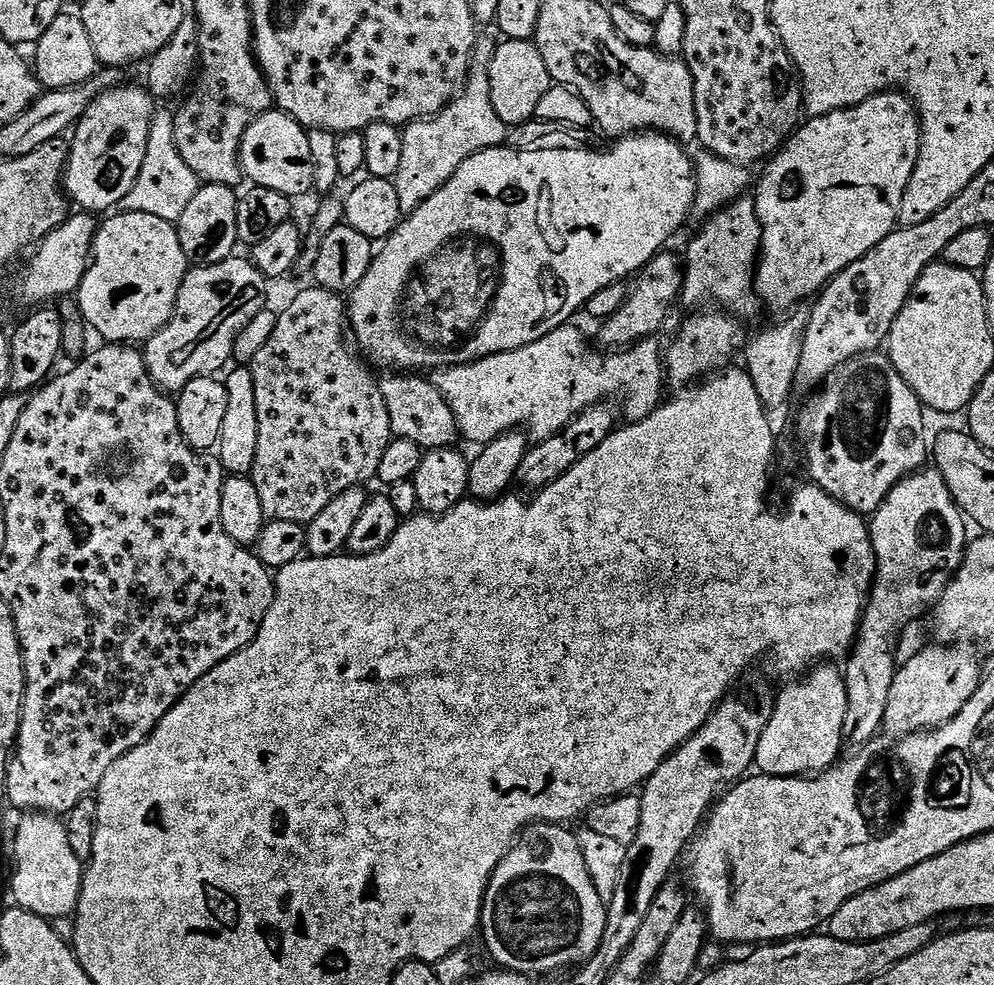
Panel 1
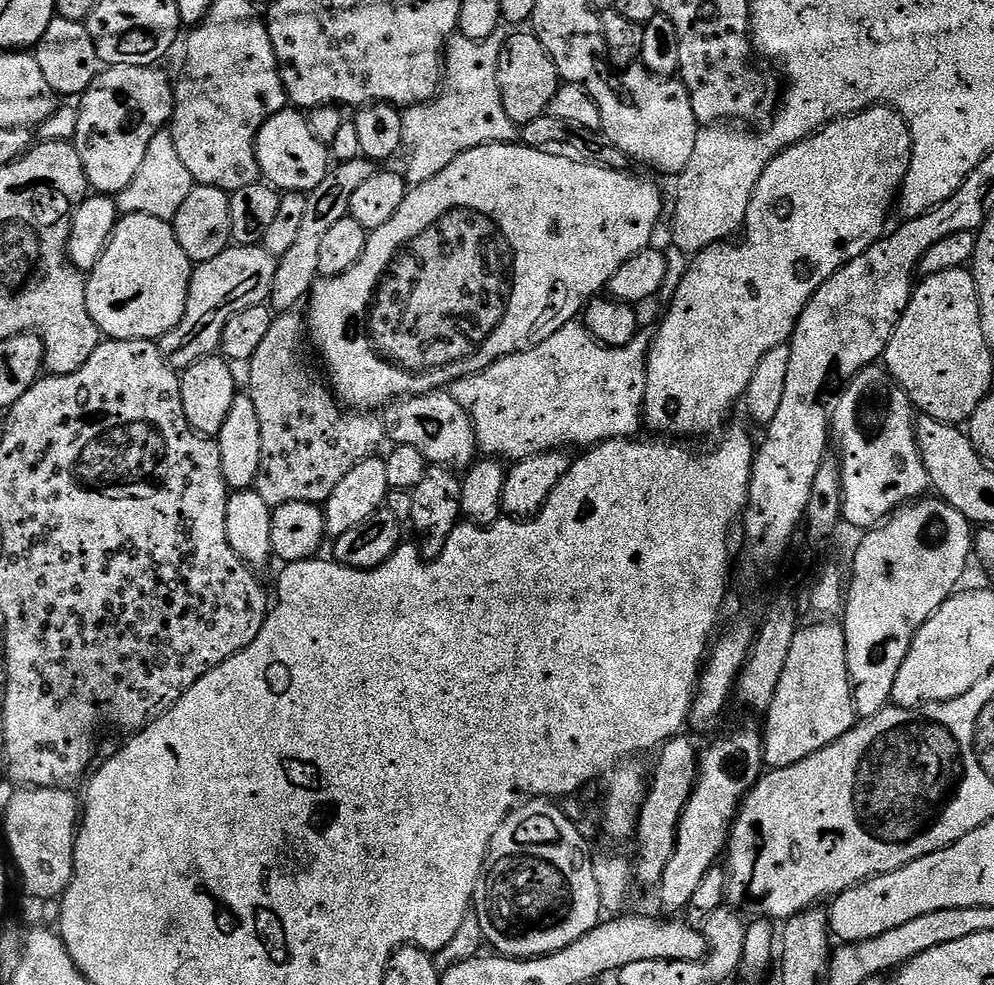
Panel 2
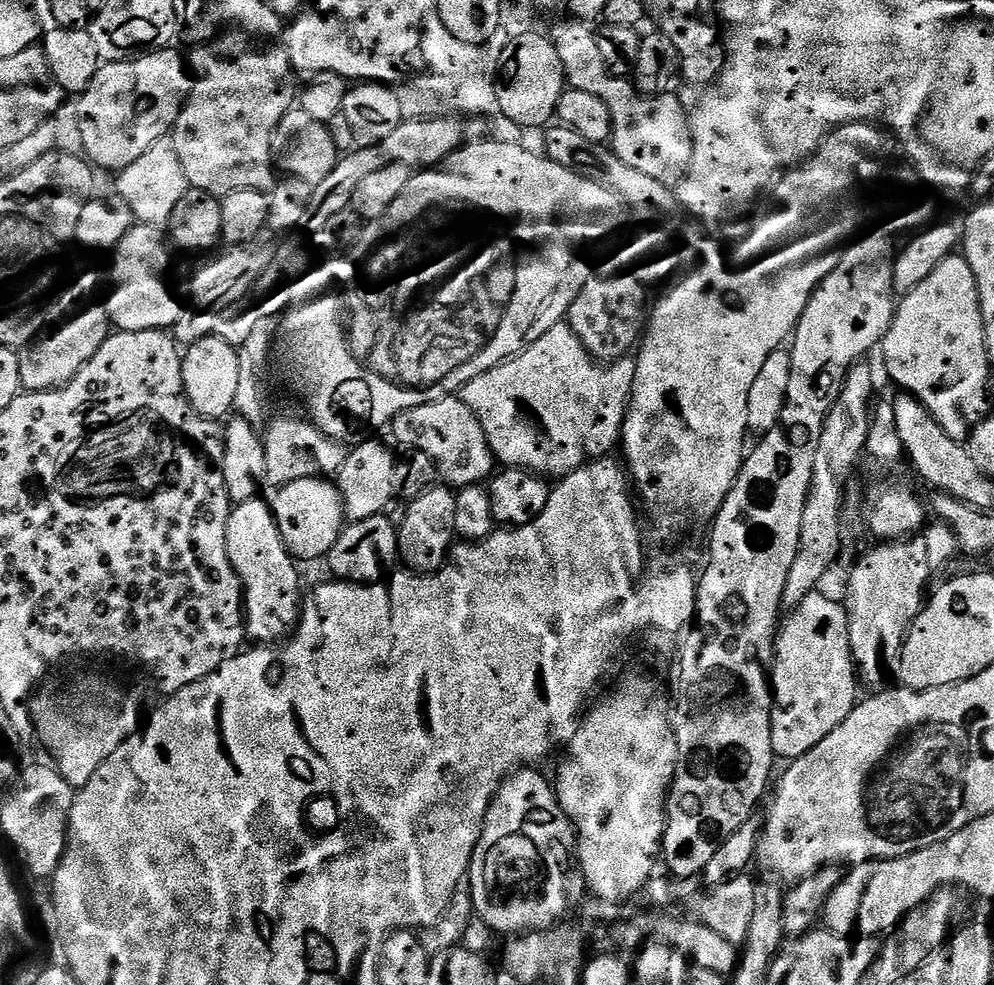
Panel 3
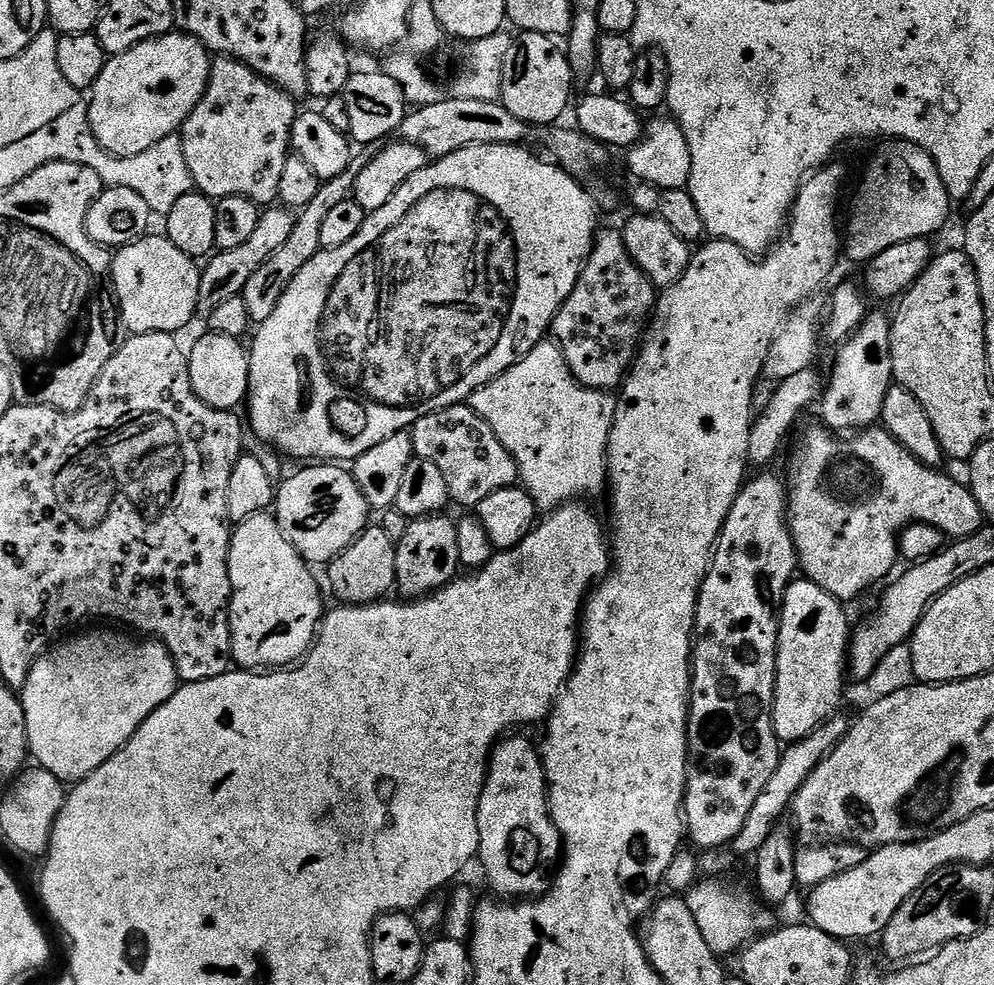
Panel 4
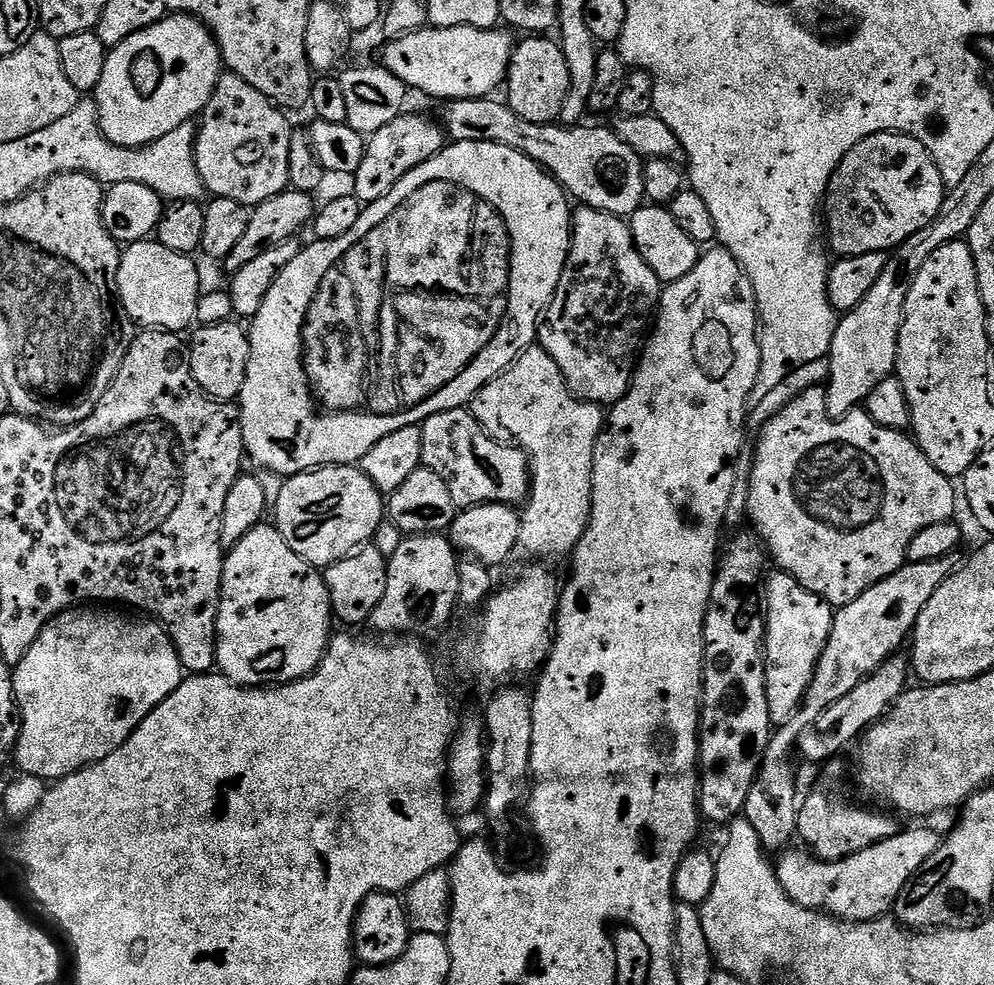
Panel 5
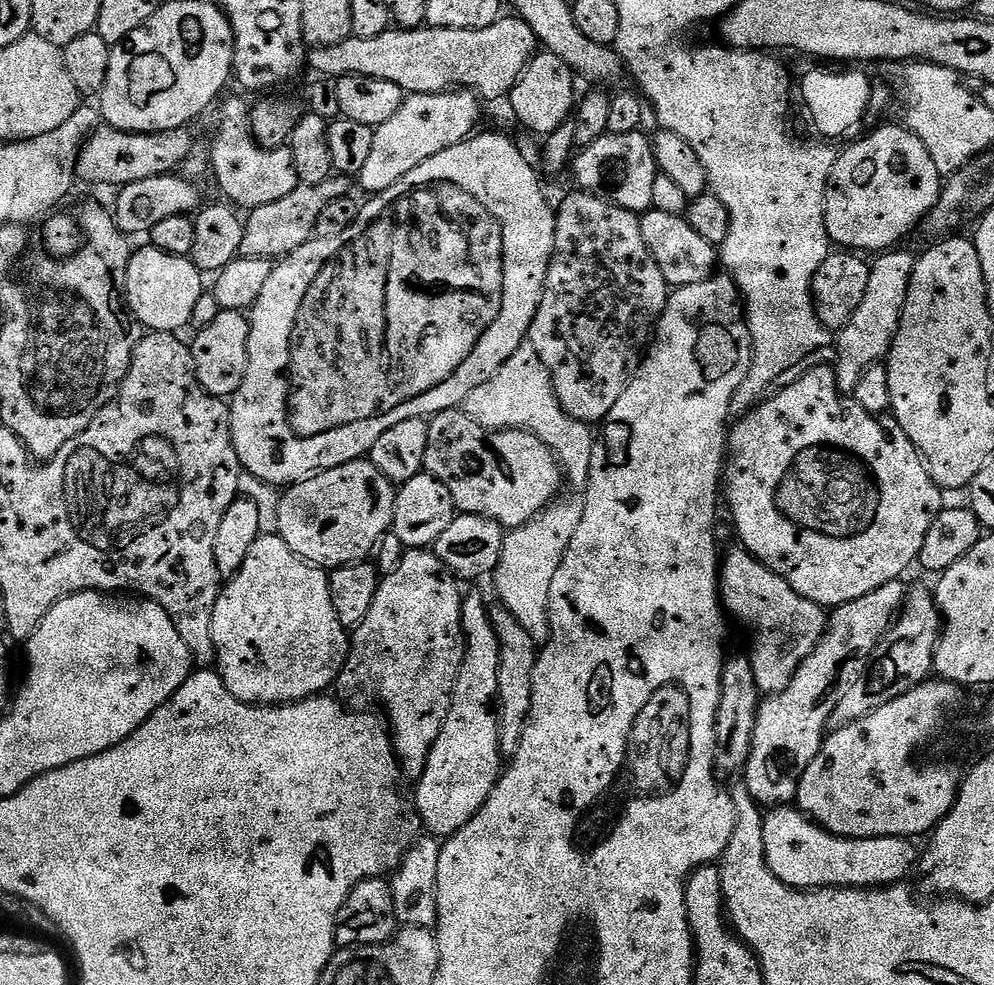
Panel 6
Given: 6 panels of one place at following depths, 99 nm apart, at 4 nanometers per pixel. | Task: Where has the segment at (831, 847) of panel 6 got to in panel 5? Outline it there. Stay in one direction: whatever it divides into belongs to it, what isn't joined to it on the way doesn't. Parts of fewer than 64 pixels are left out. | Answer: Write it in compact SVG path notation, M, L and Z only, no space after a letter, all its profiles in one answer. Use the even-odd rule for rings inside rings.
M912 828L909 832L897 831L896 835L841 860L819 860L807 850L779 853L774 867L776 877L786 894L798 906L806 906L815 912L827 912L837 920L861 924L867 920L878 920L893 911L896 899L919 870L938 850L942 836L932 828Z

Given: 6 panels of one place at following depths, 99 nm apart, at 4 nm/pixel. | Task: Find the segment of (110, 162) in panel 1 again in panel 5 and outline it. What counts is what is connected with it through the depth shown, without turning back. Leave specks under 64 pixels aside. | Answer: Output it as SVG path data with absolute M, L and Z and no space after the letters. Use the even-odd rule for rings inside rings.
M165 15L154 26L130 34L130 38L109 51L106 70L102 70L102 82L98 82L94 93L100 129L111 144L120 148L143 148L145 144L153 144L177 126L182 126L182 122L196 120L203 113L221 75L220 48L207 26L193 16Z

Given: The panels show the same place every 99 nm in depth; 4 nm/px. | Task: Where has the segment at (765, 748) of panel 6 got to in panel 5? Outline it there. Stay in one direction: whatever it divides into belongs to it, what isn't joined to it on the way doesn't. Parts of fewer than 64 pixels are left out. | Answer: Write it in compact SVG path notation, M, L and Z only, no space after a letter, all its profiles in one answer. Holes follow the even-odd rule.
M959 555L943 556L940 560L905 563L890 578L867 588L854 602L835 609L832 617L830 638L826 642L826 650L822 650L820 661L816 667L816 677L808 688L803 704L786 724L779 725L773 731L764 752L764 761L756 775L754 786L744 803L743 819L754 826L754 834L758 834L761 848L776 854L787 849L796 836L796 823L800 813L798 796L796 800L796 764L792 761L792 752L797 751L800 735L820 717L834 702L846 698L858 682L871 676L880 665L887 662L892 652L900 643L911 637L918 614L934 598L938 586L946 582L953 572L960 567Z

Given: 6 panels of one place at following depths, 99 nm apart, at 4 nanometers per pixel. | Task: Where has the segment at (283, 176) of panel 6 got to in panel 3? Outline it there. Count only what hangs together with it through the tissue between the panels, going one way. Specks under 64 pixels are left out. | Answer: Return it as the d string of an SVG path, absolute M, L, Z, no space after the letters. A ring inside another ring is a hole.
M232 30L191 49L190 71L195 79L192 93L176 119L178 159L182 162L182 170L186 170L189 185L217 198L234 194L234 190L271 193L278 183L276 168L272 165L272 148L274 152L282 118L297 107L298 76L292 70L287 48L256 48L256 44L257 41L243 31Z

